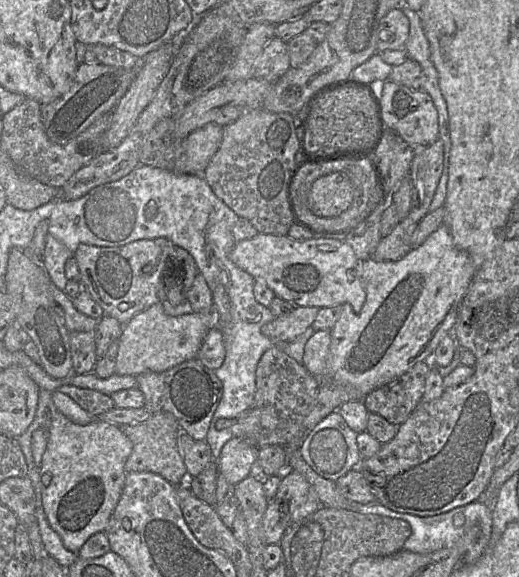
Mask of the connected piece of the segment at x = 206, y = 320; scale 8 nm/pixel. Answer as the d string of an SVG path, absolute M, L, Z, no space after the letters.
M158 302L135 314L123 326L119 339L115 373L137 376L144 372L164 372L184 361L197 357L204 337L213 325L211 315L190 313L170 316Z

